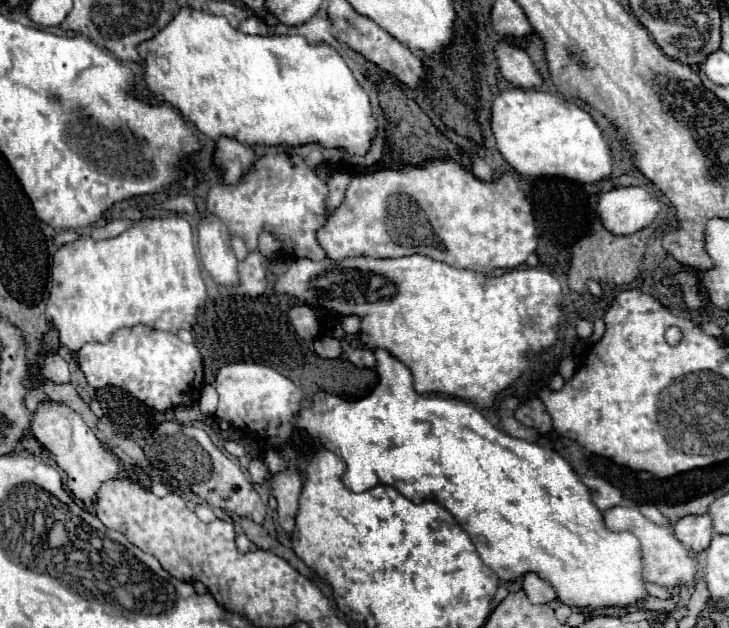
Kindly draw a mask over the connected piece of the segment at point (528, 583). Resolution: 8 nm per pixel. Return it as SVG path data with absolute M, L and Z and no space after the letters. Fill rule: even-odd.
M528 573L522 581L522 589L528 595L528 599L536 605L540 603L548 603L552 599L556 599L556 591L552 589L552 585L544 579L540 579L536 573Z

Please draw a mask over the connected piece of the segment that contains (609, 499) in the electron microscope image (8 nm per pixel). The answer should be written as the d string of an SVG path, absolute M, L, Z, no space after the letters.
M584 477L582 483L592 491L592 501L600 511L622 503L622 493L616 487L612 487L608 481L600 477Z

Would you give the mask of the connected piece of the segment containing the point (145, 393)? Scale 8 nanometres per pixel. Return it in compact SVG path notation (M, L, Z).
M148 325L118 329L106 343L86 343L78 355L80 369L92 389L108 385L120 387L160 413L174 407L190 407L200 399L204 387L204 363L200 351L192 343L180 341L174 333Z

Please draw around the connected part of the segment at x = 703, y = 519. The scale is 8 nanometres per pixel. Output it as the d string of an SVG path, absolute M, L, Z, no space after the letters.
M688 515L674 525L676 539L690 551L702 553L712 541L712 519L710 515Z

